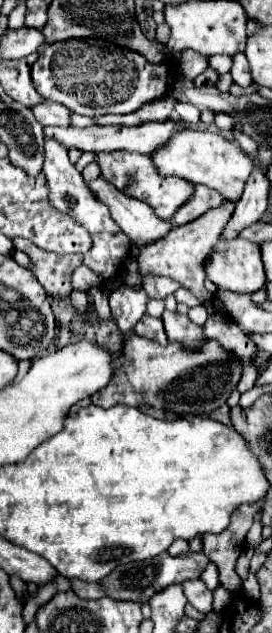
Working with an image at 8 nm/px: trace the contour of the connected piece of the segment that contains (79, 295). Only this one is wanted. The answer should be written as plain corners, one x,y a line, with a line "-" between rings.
73,291
71,293
71,301
73,301
73,305
75,305
75,309
79,311
79,313
83,313
85,309
87,309
87,303
89,303
89,295
85,293
85,291

